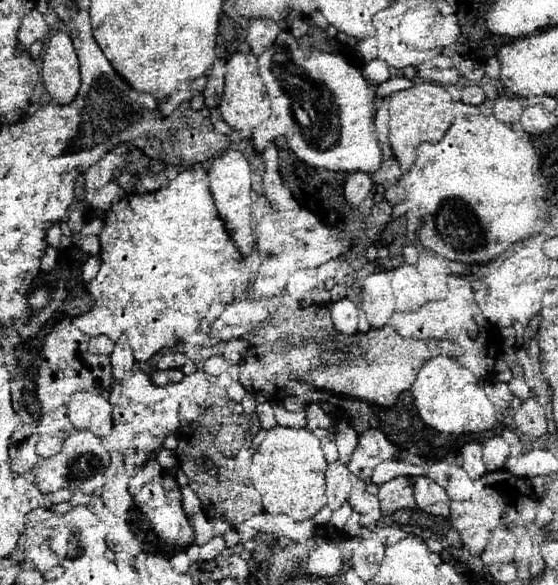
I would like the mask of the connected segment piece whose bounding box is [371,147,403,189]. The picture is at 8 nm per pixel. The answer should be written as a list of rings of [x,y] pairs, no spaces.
[[[389,147],[385,149],[383,165],[381,165],[381,169],[379,169],[377,173],[373,173],[371,177],[373,177],[375,185],[381,185],[381,187],[385,187],[385,189],[389,189],[389,187],[393,187],[393,185],[397,185],[397,183],[401,181],[403,173],[401,173],[401,167],[399,167],[399,163],[397,163],[397,159],[395,159],[393,149],[389,149]]]

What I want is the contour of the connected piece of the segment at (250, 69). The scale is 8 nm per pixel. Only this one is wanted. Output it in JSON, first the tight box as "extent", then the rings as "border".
{"extent":[219,53,269,137],"border":[[[233,53],[227,59],[225,65],[225,95],[219,103],[219,113],[223,115],[223,119],[237,129],[243,137],[249,137],[251,131],[263,123],[269,117],[269,99],[267,99],[267,91],[257,75],[257,59],[253,53]]]}

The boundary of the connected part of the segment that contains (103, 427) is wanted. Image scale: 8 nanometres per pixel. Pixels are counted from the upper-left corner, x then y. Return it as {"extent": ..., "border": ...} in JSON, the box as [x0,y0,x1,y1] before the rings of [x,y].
{"extent":[67,393,111,439],"border":[[[75,393],[67,405],[67,415],[75,431],[91,431],[95,437],[103,439],[109,435],[111,423],[111,403],[107,397],[95,393]]]}

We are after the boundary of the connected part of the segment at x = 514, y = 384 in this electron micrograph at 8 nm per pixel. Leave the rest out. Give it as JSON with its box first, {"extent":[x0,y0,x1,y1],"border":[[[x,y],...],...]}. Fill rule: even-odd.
{"extent":[511,377,533,399],"border":[[[513,377],[511,379],[511,393],[515,395],[515,397],[519,397],[519,399],[529,399],[533,393],[531,393],[531,389],[527,387],[527,383],[521,379],[521,377]]]}

